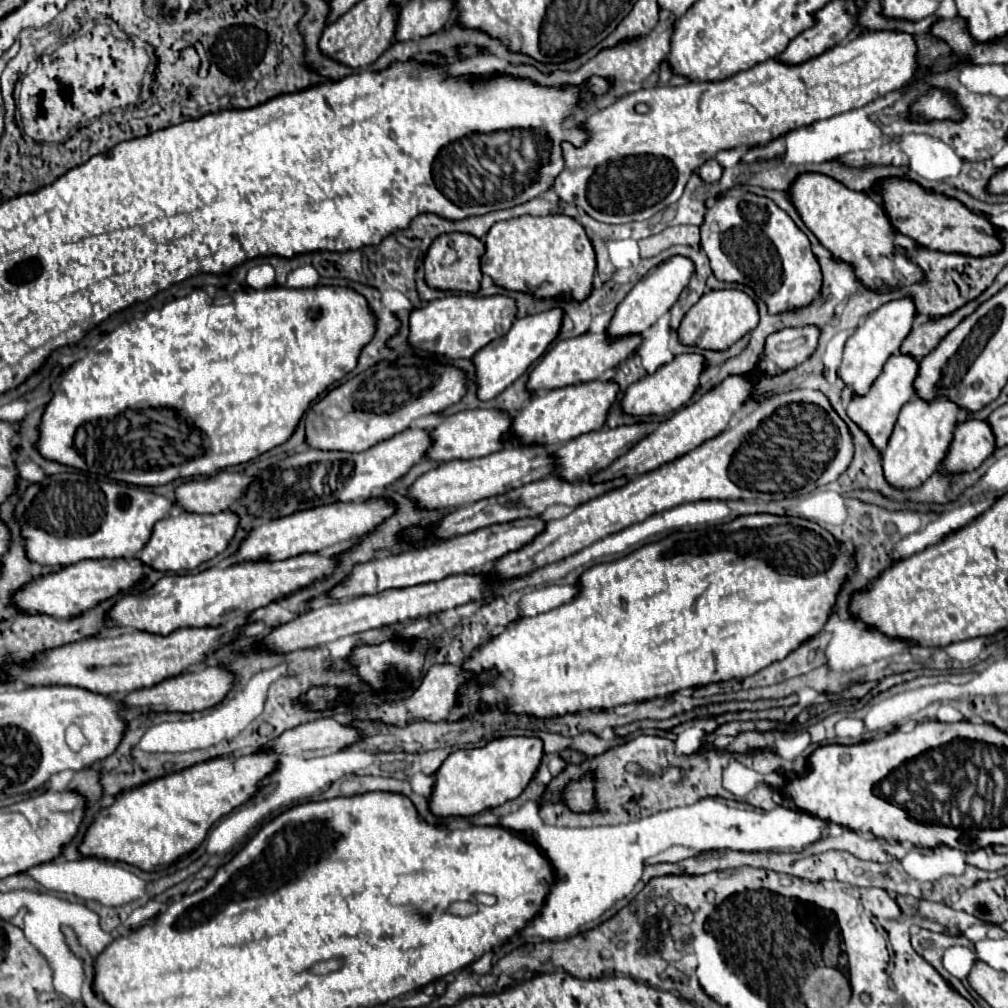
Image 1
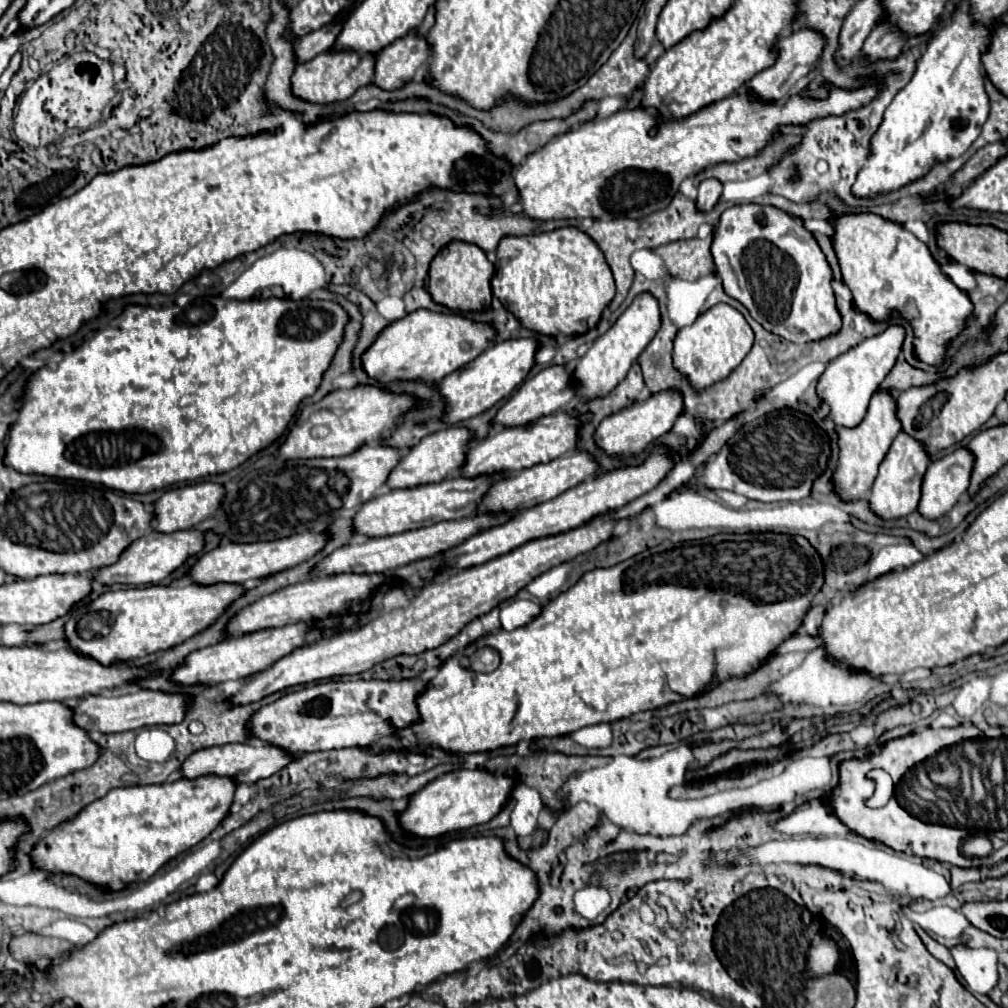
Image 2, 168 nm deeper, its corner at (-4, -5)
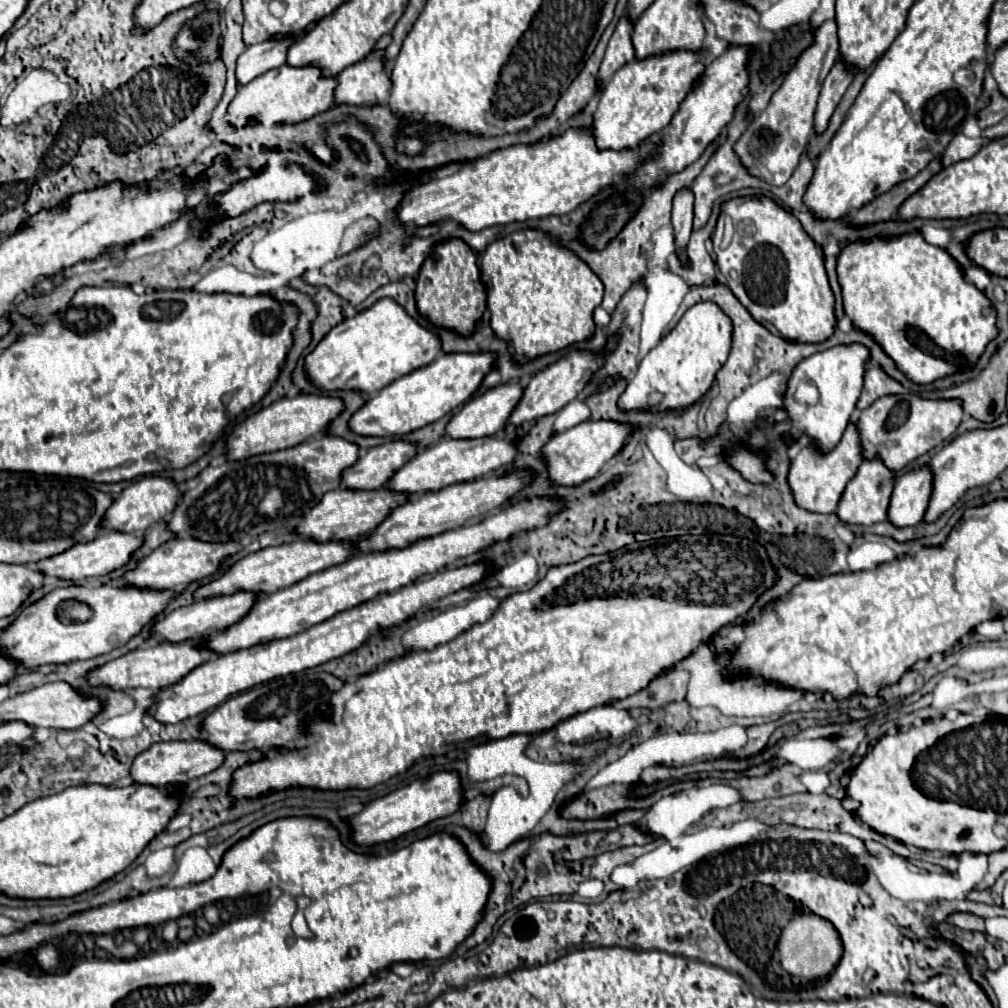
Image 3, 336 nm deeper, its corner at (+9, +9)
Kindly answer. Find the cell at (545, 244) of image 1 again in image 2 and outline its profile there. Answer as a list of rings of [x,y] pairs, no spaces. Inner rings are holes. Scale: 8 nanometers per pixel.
[[[561,227],[537,235],[505,235],[497,247],[493,295],[529,329],[543,335],[585,333],[615,295],[615,283],[603,251],[579,227]]]

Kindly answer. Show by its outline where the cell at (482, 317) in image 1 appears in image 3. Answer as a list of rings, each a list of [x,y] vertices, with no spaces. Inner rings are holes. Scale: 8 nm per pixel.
[[[378,299],[372,307],[332,327],[304,357],[306,379],[322,391],[362,391],[372,397],[398,377],[412,373],[440,355],[440,341],[420,327],[396,301]]]

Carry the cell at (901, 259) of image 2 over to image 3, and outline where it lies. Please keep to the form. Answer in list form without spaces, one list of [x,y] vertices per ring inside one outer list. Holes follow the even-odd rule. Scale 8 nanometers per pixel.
[[[920,233],[900,239],[856,241],[842,249],[838,257],[838,281],[844,297],[844,311],[862,333],[870,333],[882,351],[912,383],[930,385],[956,371],[974,365],[990,341],[998,337],[996,309],[990,299],[964,279],[960,263],[944,249],[930,245]]]

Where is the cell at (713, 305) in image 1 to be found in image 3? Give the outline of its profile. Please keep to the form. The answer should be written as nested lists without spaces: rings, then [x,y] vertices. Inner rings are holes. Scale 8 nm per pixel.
[[[696,303],[680,323],[644,357],[636,375],[618,399],[622,411],[684,411],[710,389],[716,371],[726,363],[732,345],[732,323],[714,303]]]

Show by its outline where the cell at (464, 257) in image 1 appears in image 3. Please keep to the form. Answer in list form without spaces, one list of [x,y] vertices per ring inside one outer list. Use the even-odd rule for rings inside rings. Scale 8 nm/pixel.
[[[450,239],[436,247],[420,269],[416,283],[416,307],[424,319],[436,327],[450,329],[462,337],[478,325],[486,311],[486,293],[480,283],[480,269],[474,251],[460,239]]]

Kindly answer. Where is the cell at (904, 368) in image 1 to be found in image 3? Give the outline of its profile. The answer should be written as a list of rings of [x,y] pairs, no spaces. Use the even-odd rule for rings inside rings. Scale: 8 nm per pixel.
[[[850,423],[844,431],[840,443],[830,453],[820,453],[812,443],[800,449],[800,453],[794,457],[790,471],[788,471],[788,487],[792,491],[794,503],[810,513],[834,513],[838,507],[838,501],[846,489],[846,483],[856,475],[856,469],[862,463],[862,449],[858,431]]]

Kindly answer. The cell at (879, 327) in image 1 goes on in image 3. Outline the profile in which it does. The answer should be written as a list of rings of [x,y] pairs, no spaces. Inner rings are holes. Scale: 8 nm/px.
[[[860,343],[852,345],[836,345],[832,349],[826,349],[822,353],[816,353],[804,361],[800,361],[792,377],[788,381],[788,387],[784,391],[784,411],[786,411],[786,421],[790,423],[790,433],[800,431],[800,437],[808,437],[814,441],[818,451],[828,453],[832,451],[846,425],[850,423],[850,415],[856,407],[856,401],[862,391],[862,377],[864,377],[864,367],[868,361],[868,349]],[[802,379],[812,379],[820,391],[820,403],[818,405],[798,405],[790,397],[790,387],[798,387],[798,381]]]

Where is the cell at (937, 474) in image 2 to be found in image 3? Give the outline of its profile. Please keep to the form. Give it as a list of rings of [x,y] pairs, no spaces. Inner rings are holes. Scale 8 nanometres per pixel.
[[[928,467],[908,471],[894,483],[888,507],[888,521],[896,527],[914,527],[922,521],[932,493],[932,473]]]

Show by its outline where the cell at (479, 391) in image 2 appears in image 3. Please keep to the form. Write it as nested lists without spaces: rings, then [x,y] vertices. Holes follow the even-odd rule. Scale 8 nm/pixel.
[[[442,353],[430,365],[420,367],[376,395],[372,395],[348,421],[352,433],[366,437],[402,437],[408,435],[446,413],[454,411],[458,405],[466,403],[480,387],[482,379],[490,373],[494,363],[492,353]]]

